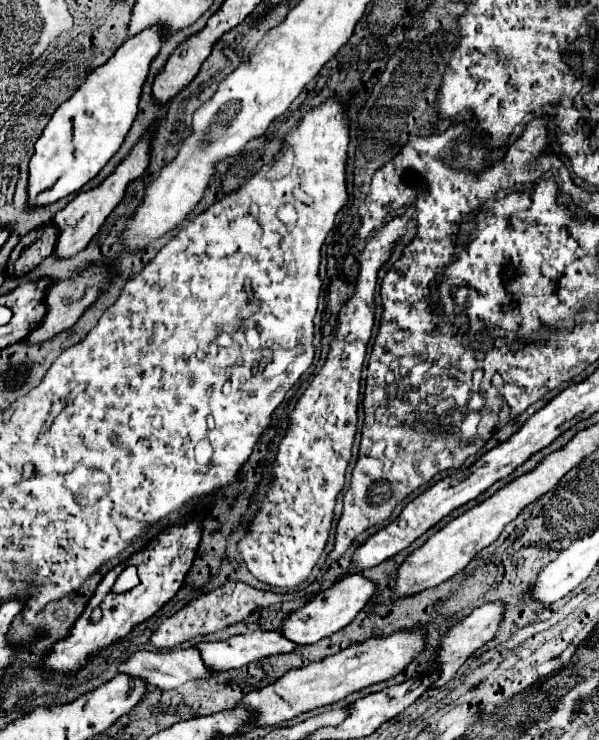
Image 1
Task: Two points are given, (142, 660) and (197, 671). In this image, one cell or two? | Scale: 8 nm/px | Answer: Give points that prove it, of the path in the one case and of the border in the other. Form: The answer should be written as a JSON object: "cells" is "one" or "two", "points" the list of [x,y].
{"cells":"one","points":[[170,661]]}

